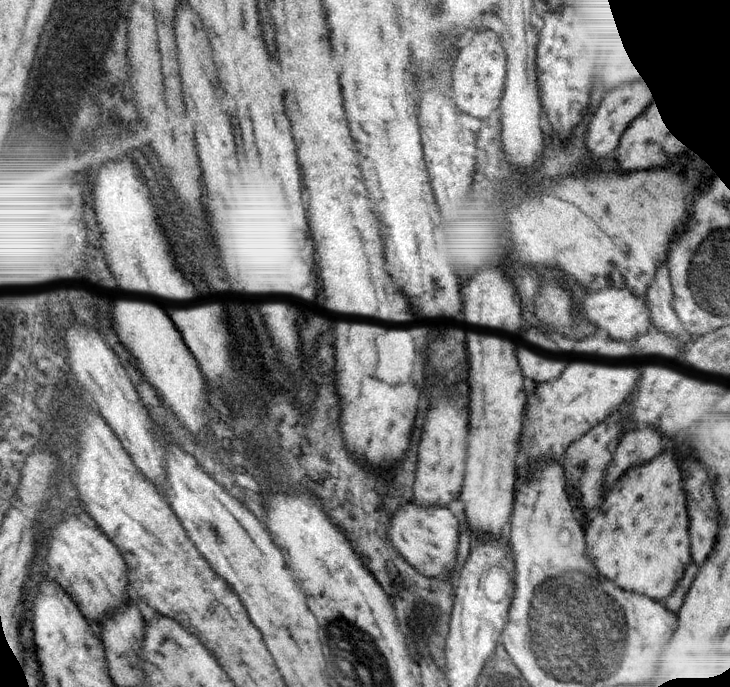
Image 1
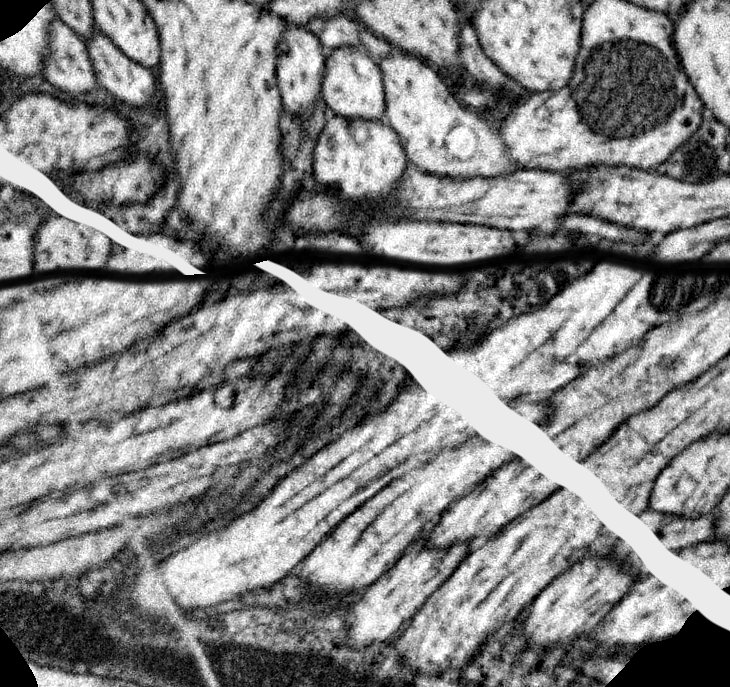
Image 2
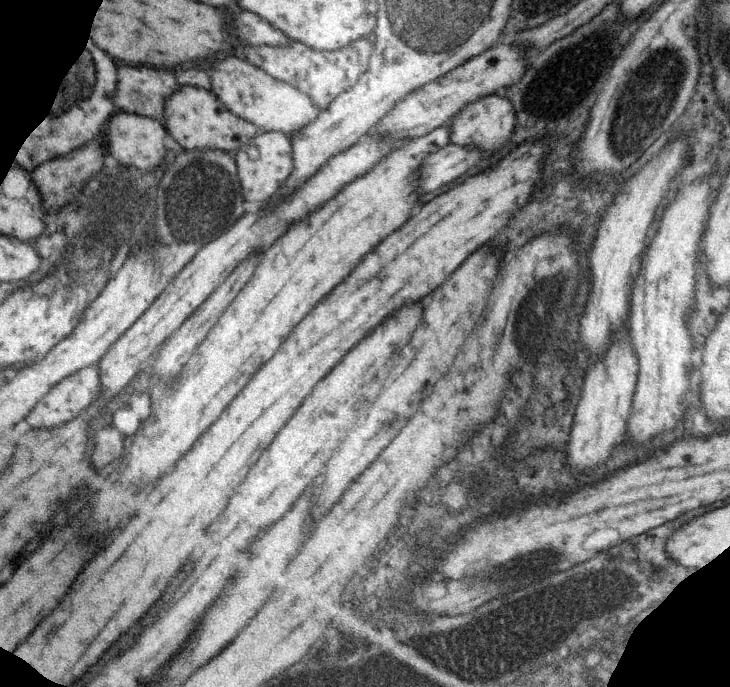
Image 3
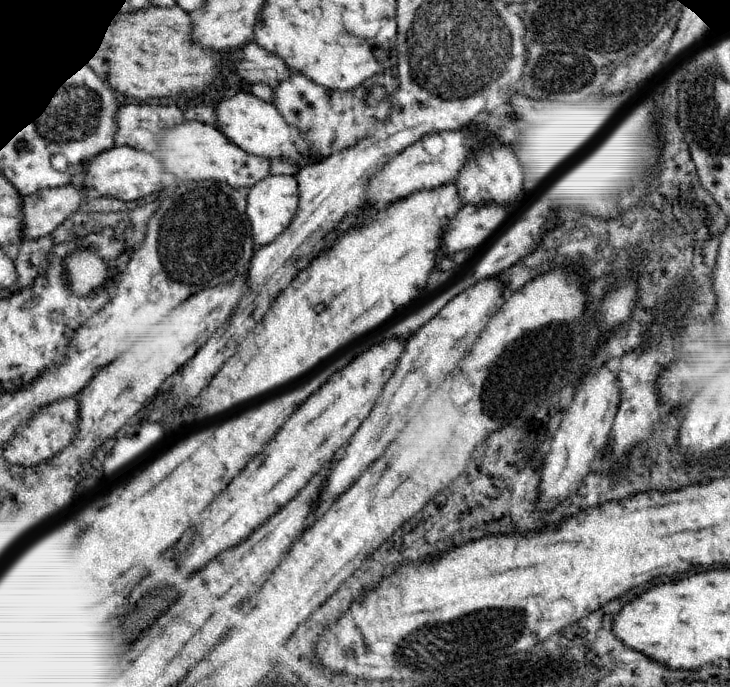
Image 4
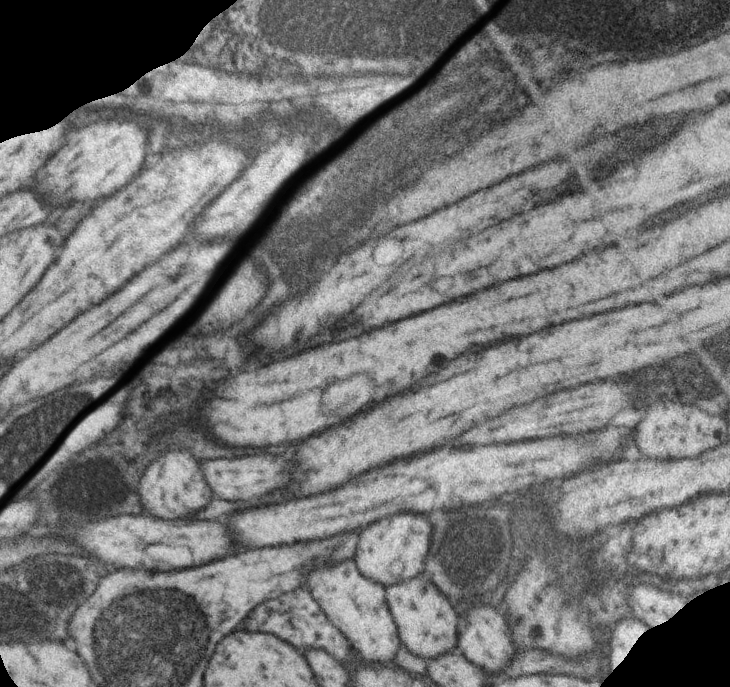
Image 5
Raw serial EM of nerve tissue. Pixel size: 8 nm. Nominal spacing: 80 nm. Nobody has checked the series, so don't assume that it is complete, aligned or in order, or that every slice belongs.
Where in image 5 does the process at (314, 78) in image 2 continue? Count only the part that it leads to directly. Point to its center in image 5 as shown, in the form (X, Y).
(487, 643)

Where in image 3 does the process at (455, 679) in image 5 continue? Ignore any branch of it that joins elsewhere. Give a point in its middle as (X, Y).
(144, 89)

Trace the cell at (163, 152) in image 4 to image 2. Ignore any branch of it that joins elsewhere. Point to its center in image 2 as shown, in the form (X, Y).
(354, 83)

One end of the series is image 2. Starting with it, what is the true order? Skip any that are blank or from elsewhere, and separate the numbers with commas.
2, 1, 5, 3, 4

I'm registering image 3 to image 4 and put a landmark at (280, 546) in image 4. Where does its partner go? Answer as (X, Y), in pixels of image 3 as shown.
(314, 511)

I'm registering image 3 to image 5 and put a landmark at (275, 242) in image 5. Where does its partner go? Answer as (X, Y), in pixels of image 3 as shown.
(502, 375)

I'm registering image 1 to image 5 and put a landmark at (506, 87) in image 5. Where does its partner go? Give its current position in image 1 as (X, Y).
(124, 166)

